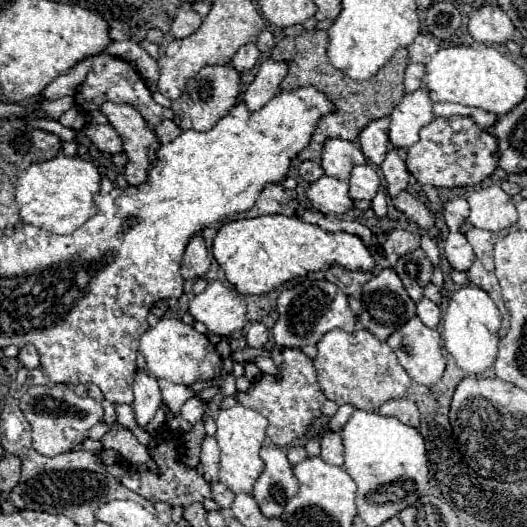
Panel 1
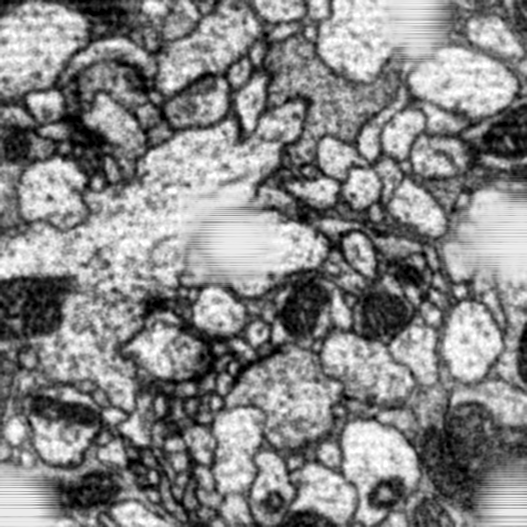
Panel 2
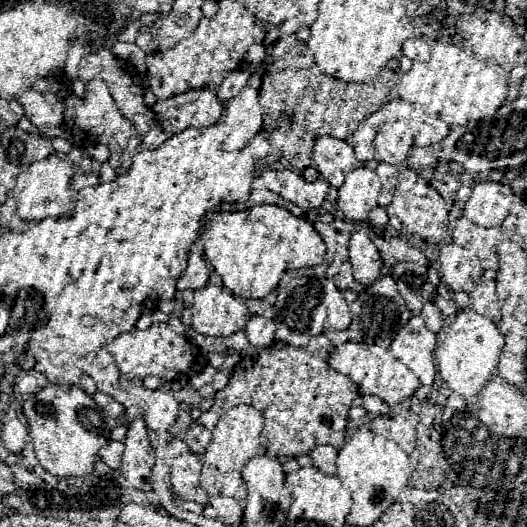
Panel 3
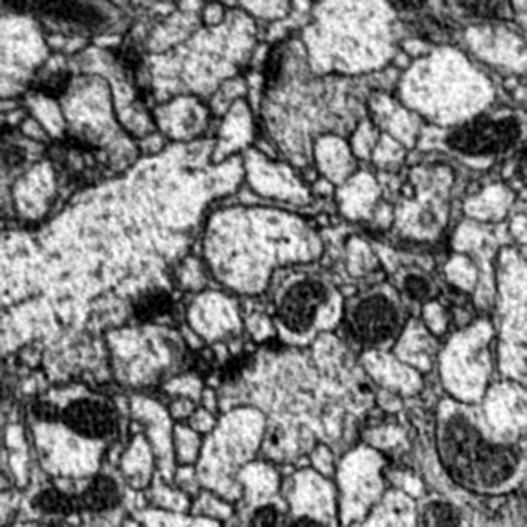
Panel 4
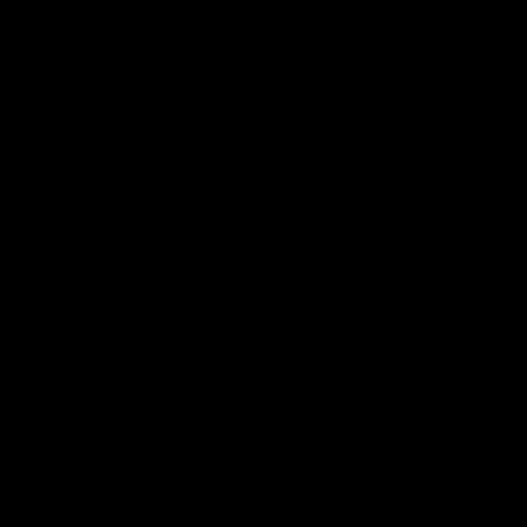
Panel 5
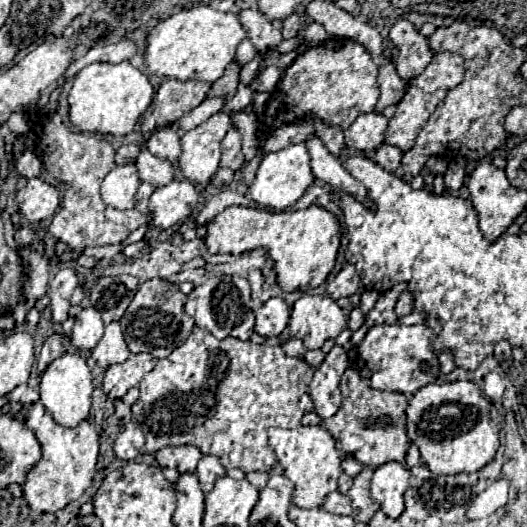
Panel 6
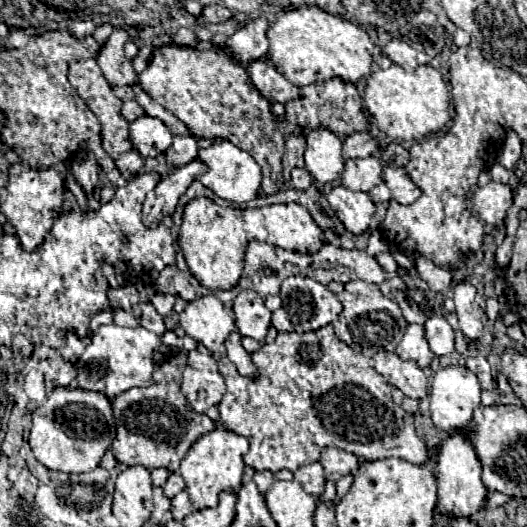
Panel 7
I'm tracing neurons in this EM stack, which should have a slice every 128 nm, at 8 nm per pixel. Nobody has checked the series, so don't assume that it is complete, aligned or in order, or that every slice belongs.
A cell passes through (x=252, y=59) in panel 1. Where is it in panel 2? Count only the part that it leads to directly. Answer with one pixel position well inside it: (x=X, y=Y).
(x=240, y=73)

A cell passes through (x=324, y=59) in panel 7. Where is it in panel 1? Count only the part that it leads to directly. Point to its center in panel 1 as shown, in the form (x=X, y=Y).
(x=378, y=16)

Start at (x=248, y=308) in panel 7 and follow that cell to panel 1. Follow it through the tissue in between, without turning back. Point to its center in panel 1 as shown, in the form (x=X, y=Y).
(x=257, y=336)

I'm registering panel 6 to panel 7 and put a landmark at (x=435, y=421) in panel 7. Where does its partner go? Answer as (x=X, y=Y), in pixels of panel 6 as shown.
(x=91, y=421)

